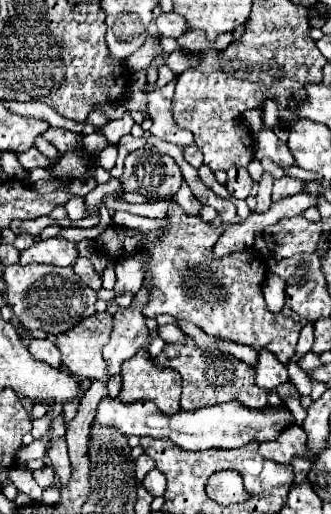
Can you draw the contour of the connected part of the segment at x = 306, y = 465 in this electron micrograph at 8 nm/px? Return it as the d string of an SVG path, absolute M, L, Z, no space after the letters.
M303 455L303 457L295 459L295 463L291 463L291 465L293 465L293 471L295 471L295 483L301 483L303 479L307 479L307 473L309 473L313 463L307 459L307 455Z

